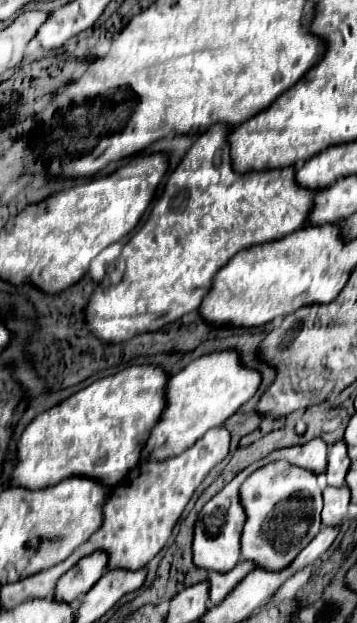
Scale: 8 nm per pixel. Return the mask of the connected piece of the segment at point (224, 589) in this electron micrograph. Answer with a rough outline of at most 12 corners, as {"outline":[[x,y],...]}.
{"outline":[[239,562],[229,572],[209,572],[211,606],[251,572],[255,562]]}

